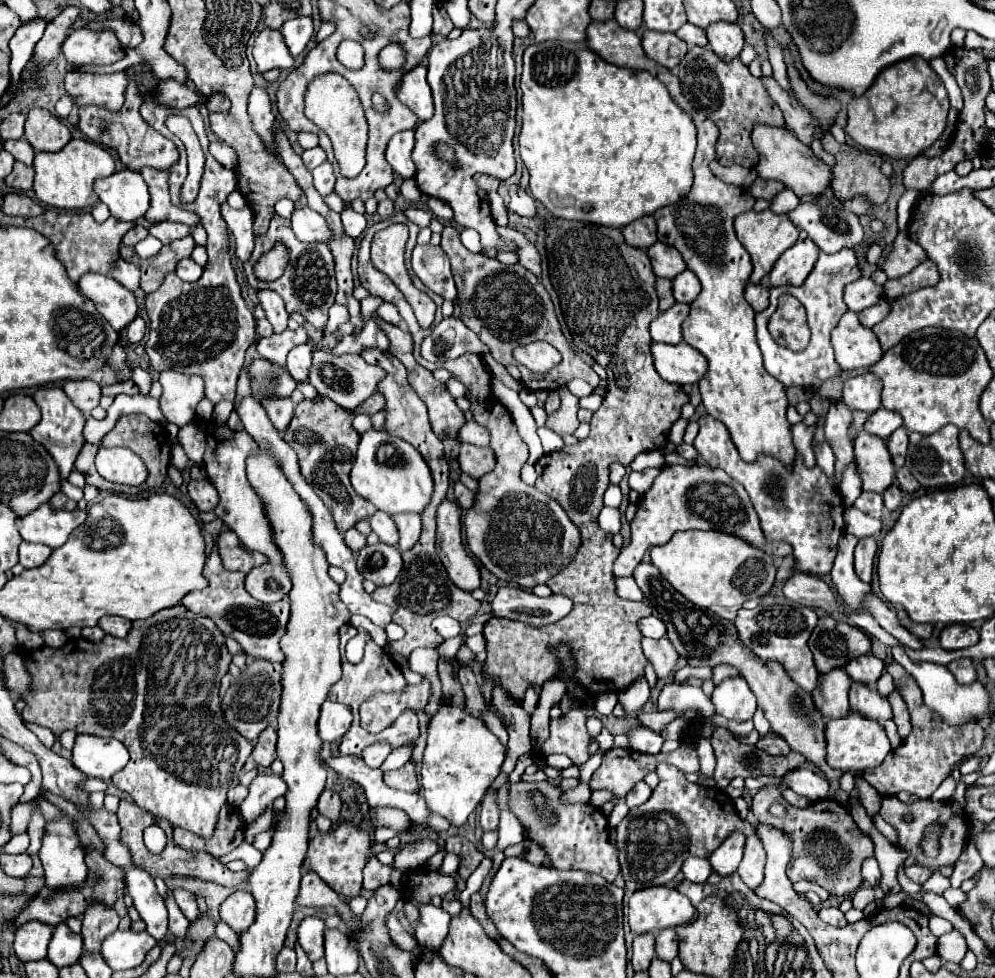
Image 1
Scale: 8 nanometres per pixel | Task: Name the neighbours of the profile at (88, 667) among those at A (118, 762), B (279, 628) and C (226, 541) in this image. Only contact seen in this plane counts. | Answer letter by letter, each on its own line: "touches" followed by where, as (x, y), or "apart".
A: touches (116, 740)
B: touches (205, 616)
C: apart

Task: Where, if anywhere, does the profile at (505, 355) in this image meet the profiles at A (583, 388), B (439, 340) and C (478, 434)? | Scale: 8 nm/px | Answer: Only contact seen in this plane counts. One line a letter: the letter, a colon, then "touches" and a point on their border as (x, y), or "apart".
A: touches (582, 380)
B: touches (476, 334)
C: apart

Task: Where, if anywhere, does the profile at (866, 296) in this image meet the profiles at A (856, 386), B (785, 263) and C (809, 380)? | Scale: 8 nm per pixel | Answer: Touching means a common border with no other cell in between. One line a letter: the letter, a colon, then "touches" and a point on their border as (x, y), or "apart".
A: apart
B: apart
C: touches (843, 292)

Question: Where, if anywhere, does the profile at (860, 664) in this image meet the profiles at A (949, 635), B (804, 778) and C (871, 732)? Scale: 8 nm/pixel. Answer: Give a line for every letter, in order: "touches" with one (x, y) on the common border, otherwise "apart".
A: apart
B: apart
C: apart

